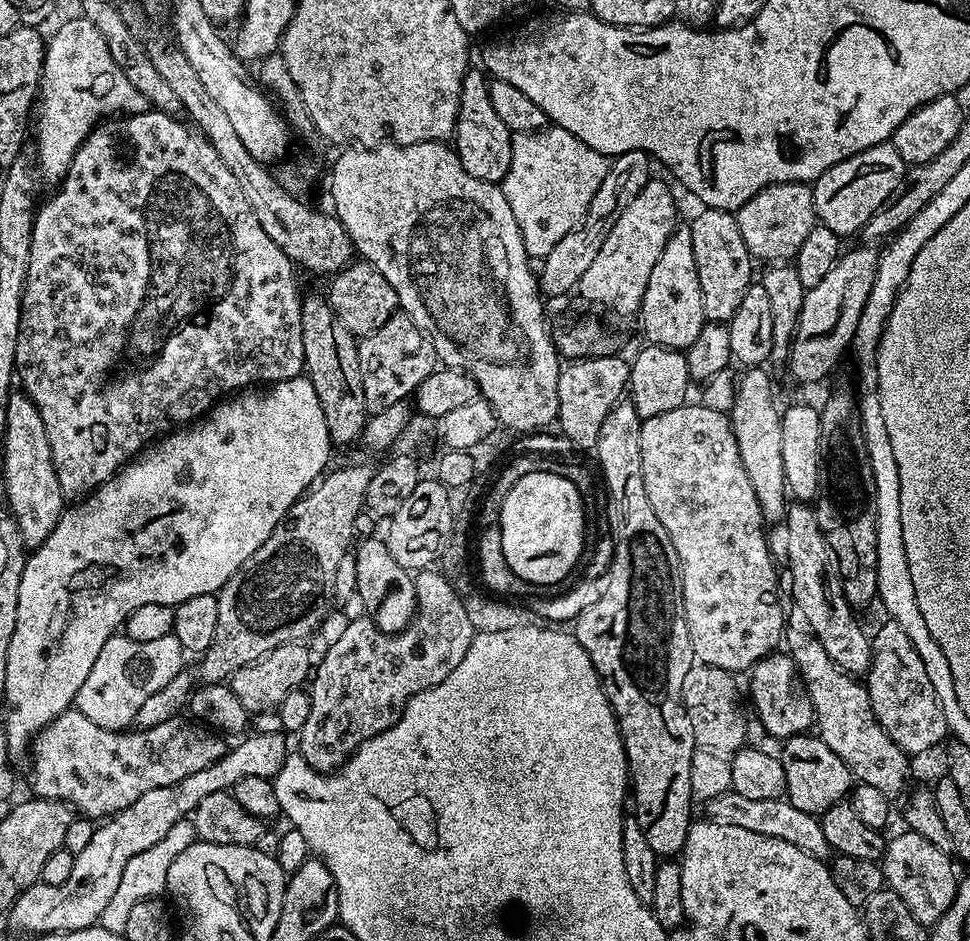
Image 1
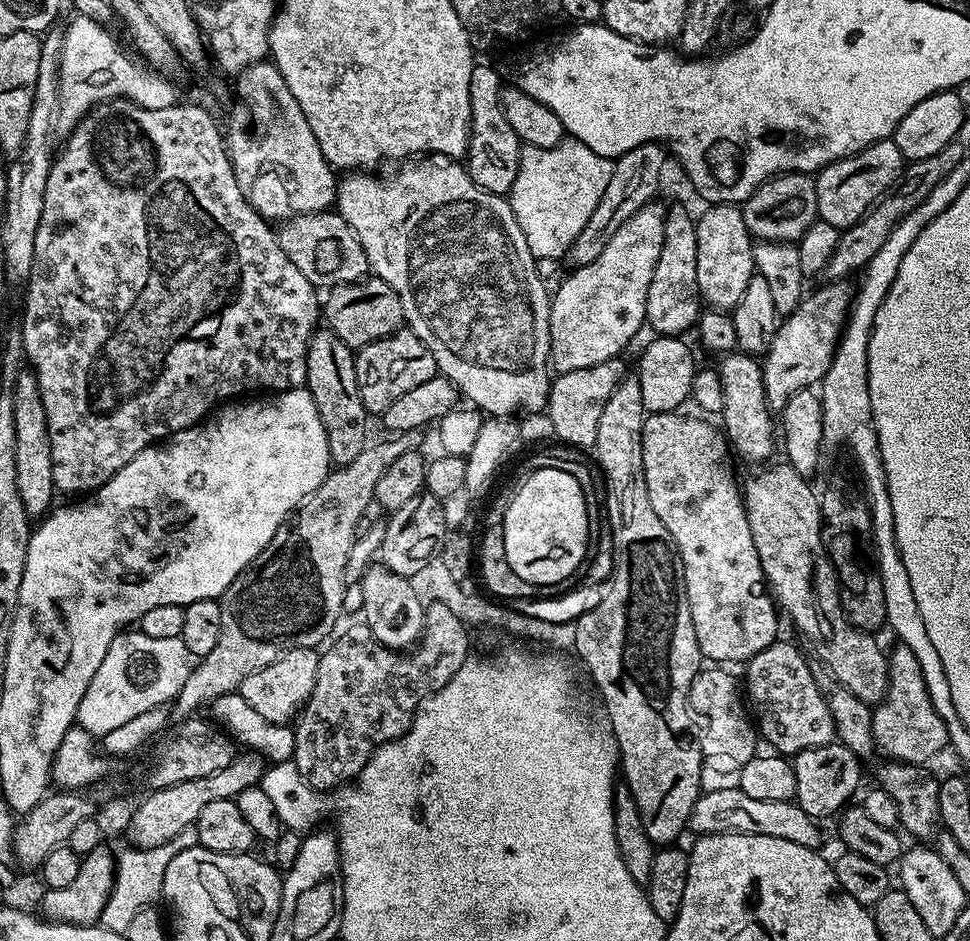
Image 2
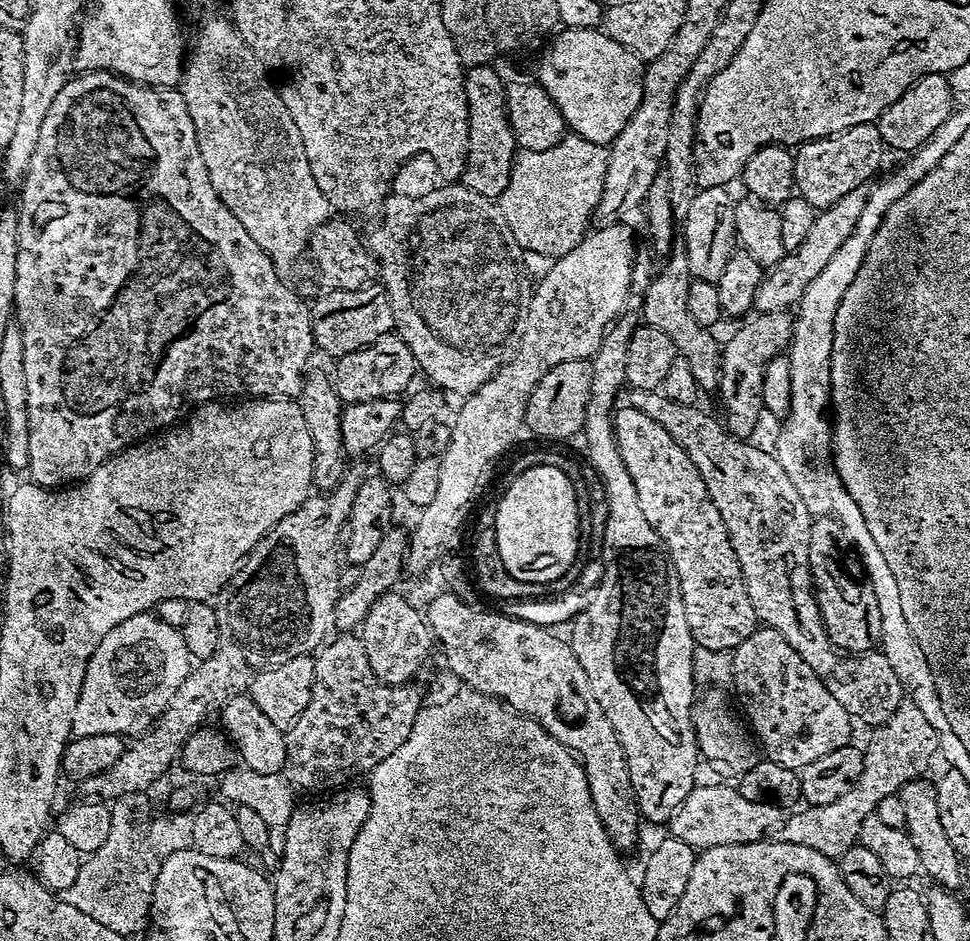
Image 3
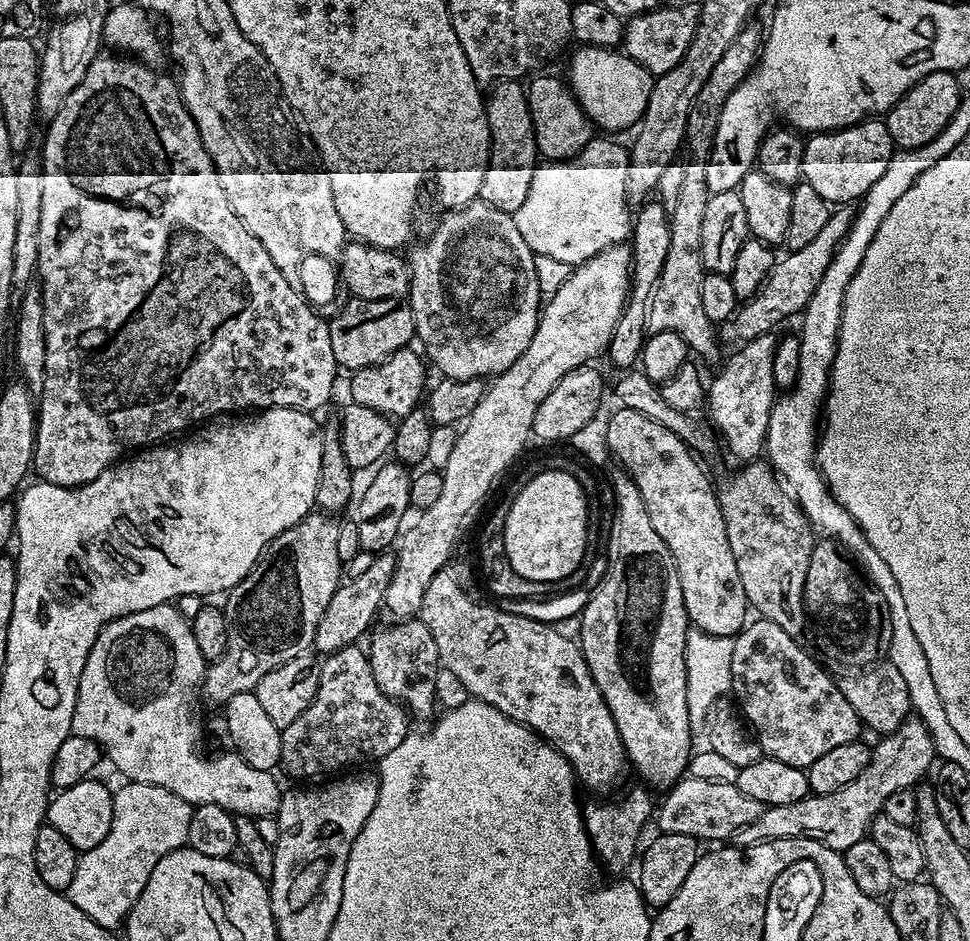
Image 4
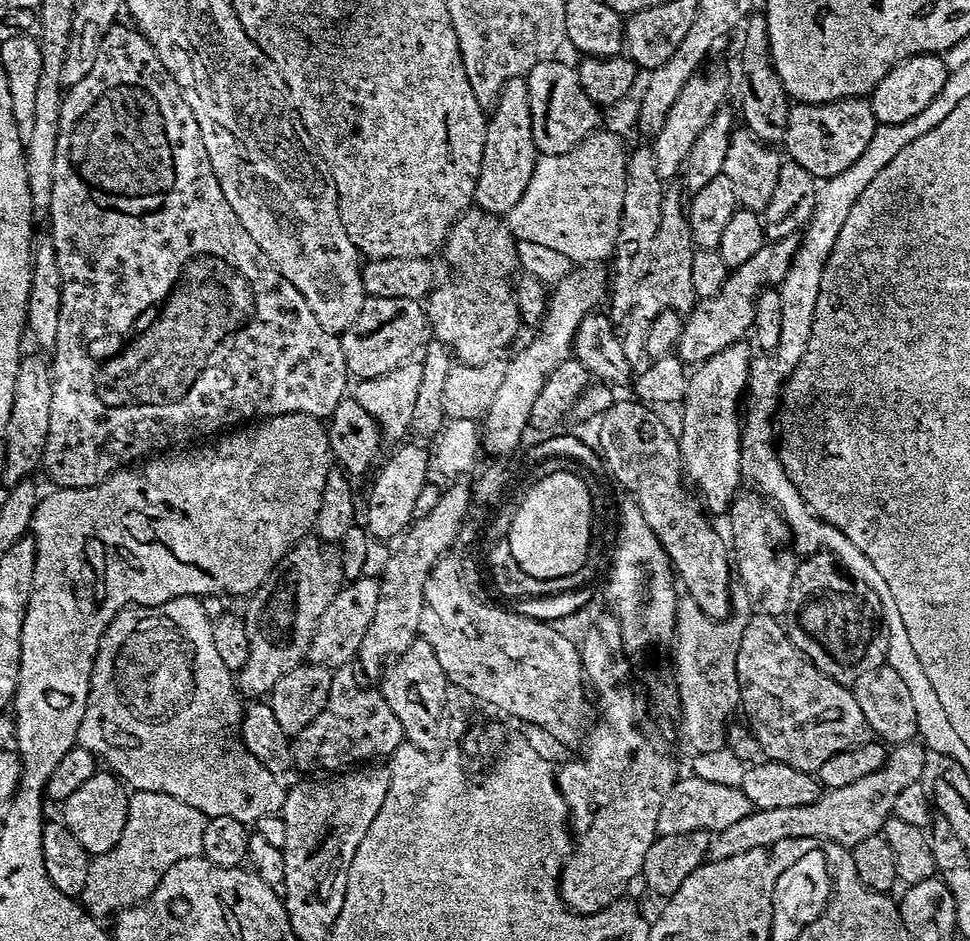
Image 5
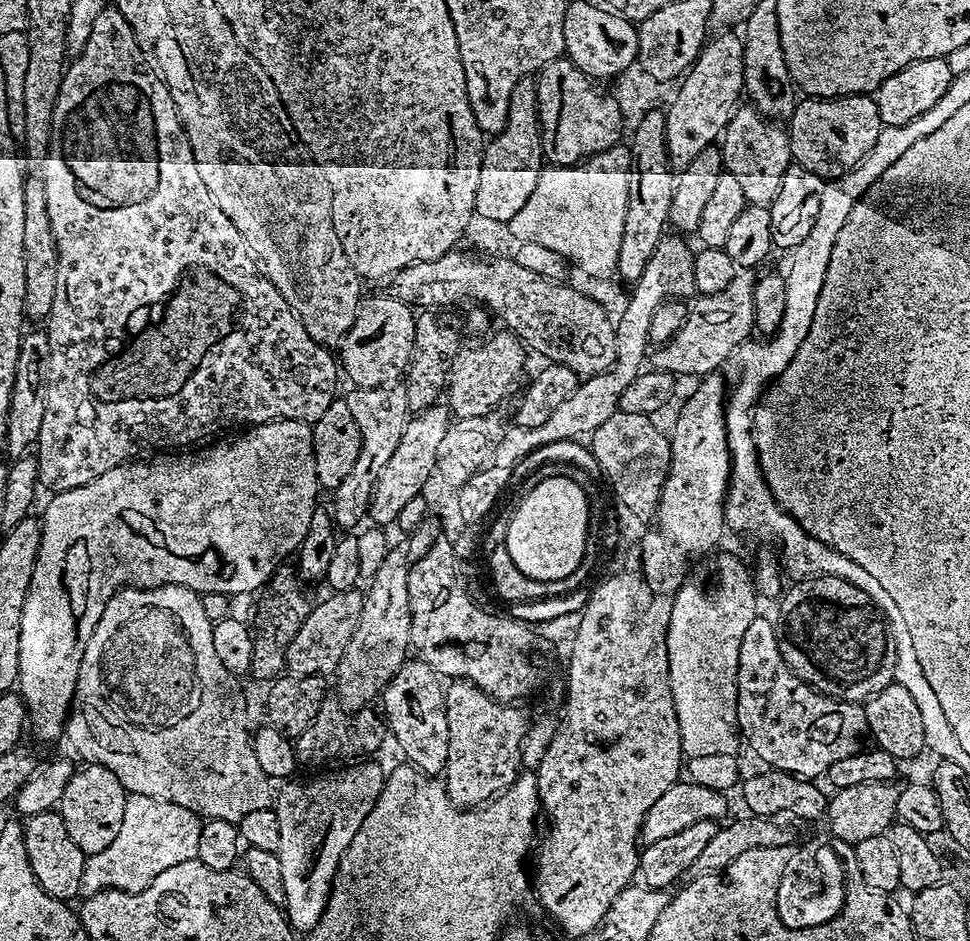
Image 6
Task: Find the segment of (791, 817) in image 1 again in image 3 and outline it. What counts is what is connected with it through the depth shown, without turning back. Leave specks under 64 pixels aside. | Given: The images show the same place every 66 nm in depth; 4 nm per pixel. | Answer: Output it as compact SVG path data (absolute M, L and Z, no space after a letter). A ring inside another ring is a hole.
M697 783L686 794L678 810L669 818L666 825L671 835L682 838L691 848L703 850L718 844L743 844L747 840L759 840L772 827L779 825L782 815L772 804L764 800L751 800L728 784Z

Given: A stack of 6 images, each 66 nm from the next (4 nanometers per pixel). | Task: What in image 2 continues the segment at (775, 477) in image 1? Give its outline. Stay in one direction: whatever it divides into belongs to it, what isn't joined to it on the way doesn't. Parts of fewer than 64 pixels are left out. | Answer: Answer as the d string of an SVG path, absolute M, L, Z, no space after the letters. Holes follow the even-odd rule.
M732 352L725 358L727 359L718 368L723 388L723 408L720 413L720 418L724 420L723 433L742 457L764 460L772 452L773 415L766 401L763 369L749 353Z

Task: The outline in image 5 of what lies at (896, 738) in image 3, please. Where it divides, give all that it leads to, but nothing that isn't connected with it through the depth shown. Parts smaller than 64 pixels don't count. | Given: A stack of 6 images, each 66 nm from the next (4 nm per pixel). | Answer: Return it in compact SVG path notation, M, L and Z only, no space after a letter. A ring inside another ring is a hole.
M920 742L897 744L884 759L884 765L874 774L858 778L858 782L850 786L829 788L809 805L757 808L748 812L746 818L734 822L709 839L707 859L734 858L734 854L746 854L746 850L758 850L774 842L782 842L782 838L812 838L851 850L858 842L877 835L883 829L892 815L895 799L902 794L902 790L906 790L906 786L914 786L925 779L924 754L926 748Z

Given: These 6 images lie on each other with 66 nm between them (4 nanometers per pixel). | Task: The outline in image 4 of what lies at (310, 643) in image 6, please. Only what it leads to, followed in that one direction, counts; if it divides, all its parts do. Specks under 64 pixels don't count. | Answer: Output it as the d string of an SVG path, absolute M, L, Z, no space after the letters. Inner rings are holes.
M375 555L364 574L353 577L350 582L345 581L337 588L316 631L314 642L316 650L319 649L323 655L337 652L357 643L359 641L357 639L365 631L365 634L369 631L368 626L373 622L378 610L381 611L383 607L385 592L392 581L394 568L393 555Z

